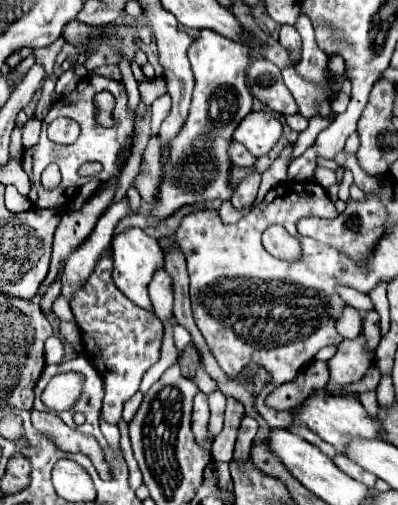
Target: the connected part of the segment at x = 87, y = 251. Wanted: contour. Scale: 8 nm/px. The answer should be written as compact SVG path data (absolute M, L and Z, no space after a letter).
M124 196L122 200L114 202L100 216L100 220L98 220L94 232L90 234L90 238L66 260L60 282L62 282L62 296L68 302L72 302L74 294L78 290L82 290L82 286L86 284L90 274L94 272L96 262L110 248L110 242L112 242L112 236L114 236L114 228L126 214L130 214L130 200Z

